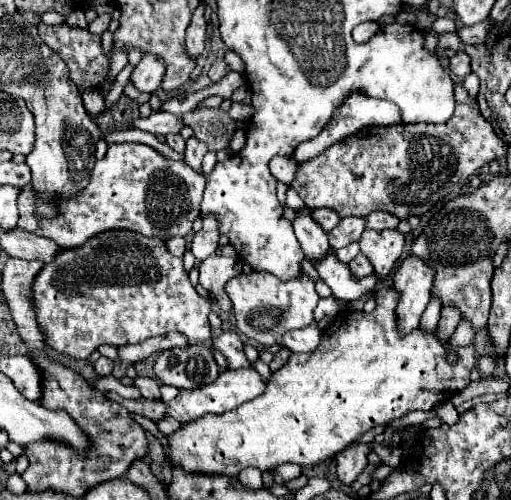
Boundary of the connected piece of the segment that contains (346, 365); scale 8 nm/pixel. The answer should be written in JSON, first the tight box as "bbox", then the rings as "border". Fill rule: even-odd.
{"bbox":[165,289,477,477],"border":[[[381,289],[377,291],[377,307],[373,313],[343,313],[343,315],[337,315],[331,323],[331,327],[327,327],[327,333],[323,335],[321,339],[321,345],[313,351],[313,353],[291,353],[291,357],[287,359],[287,363],[275,371],[271,375],[271,379],[267,381],[267,389],[263,395],[255,397],[253,401],[247,401],[243,403],[243,407],[237,407],[235,411],[227,411],[223,415],[203,415],[187,425],[181,425],[179,431],[167,435],[167,449],[165,449],[165,463],[175,469],[175,467],[181,467],[187,475],[229,475],[229,477],[237,477],[243,469],[247,467],[255,467],[259,471],[273,471],[275,467],[283,465],[283,463],[297,463],[301,467],[315,467],[315,465],[321,465],[325,463],[327,459],[335,457],[339,451],[343,451],[347,445],[351,445],[357,437],[361,437],[363,433],[367,433],[371,427],[375,425],[381,425],[381,423],[391,423],[393,419],[399,419],[401,415],[405,415],[407,411],[413,411],[413,409],[421,409],[421,411],[431,411],[437,403],[443,403],[447,399],[451,399],[457,391],[465,389],[469,385],[469,373],[477,361],[475,357],[475,349],[473,347],[459,347],[457,349],[457,355],[459,355],[459,361],[455,365],[449,365],[445,361],[445,349],[447,345],[441,343],[433,333],[423,333],[421,329],[415,329],[411,331],[409,335],[399,337],[397,333],[397,325],[395,325],[395,303],[397,301],[397,293],[393,289]]]}

